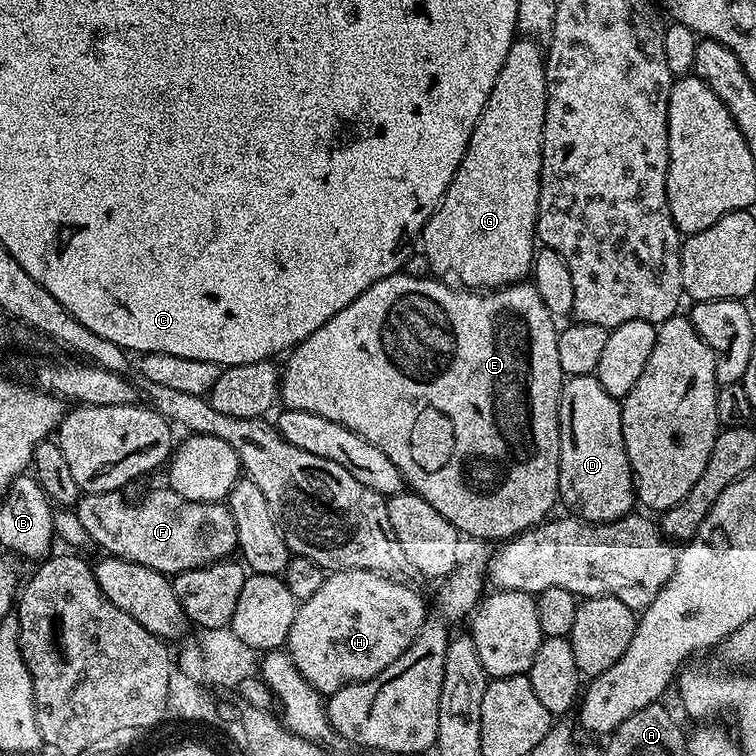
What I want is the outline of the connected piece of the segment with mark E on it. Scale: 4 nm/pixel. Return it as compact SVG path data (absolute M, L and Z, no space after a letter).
M407 274L387 276L374 282L374 286L358 294L350 306L338 310L334 318L318 326L310 338L287 353L288 361L282 364L278 396L284 408L306 410L330 418L330 422L354 430L354 434L366 438L366 442L374 442L374 446L398 466L405 485L415 495L430 502L457 532L476 540L507 542L529 528L543 524L553 515L552 507L560 500L560 395L566 377L558 363L558 324L550 310L546 310L542 298L538 298L538 290L531 282L506 284L499 290L465 290L460 286L452 289L444 284L447 283L440 278Z

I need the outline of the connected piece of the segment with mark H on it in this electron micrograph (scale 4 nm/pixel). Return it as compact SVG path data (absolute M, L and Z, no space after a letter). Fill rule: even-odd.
M342 570L325 575L322 586L318 586L315 594L310 594L296 609L294 626L290 626L290 634L286 651L294 666L322 694L331 694L342 686L362 682L382 674L390 662L402 658L406 650L414 642L414 638L422 630L426 619L424 600L399 579L386 576L374 570Z

